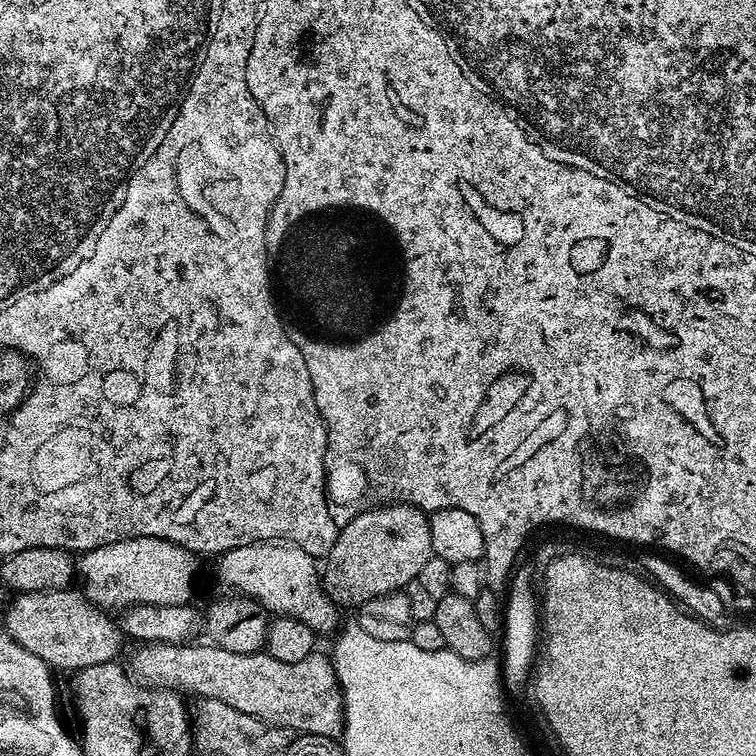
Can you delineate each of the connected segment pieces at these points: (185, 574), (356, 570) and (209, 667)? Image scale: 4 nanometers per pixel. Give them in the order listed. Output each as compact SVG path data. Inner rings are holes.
M126 538L122 542L114 542L106 546L98 546L94 550L83 553L78 560L78 580L82 585L84 597L90 603L105 610L123 610L133 608L136 604L153 604L154 606L178 606L187 604L193 598L192 579L196 576L200 564L197 553L178 546L173 540L162 538Z
M386 504L383 508L370 508L358 514L348 525L339 529L334 546L330 546L322 564L322 587L330 599L337 606L344 607L345 604L356 610L374 598L407 589L408 583L419 577L422 565L434 554L428 517L429 513L412 504Z
M185 642L183 644L140 644L132 656L130 672L135 679L152 686L163 686L189 697L200 700L217 700L242 710L254 718L264 720L282 728L291 728L293 733L339 737L344 730L344 695L331 659L317 650L311 656L302 658L302 662L278 662L267 650L250 654L234 654L232 650L220 648L214 643Z

